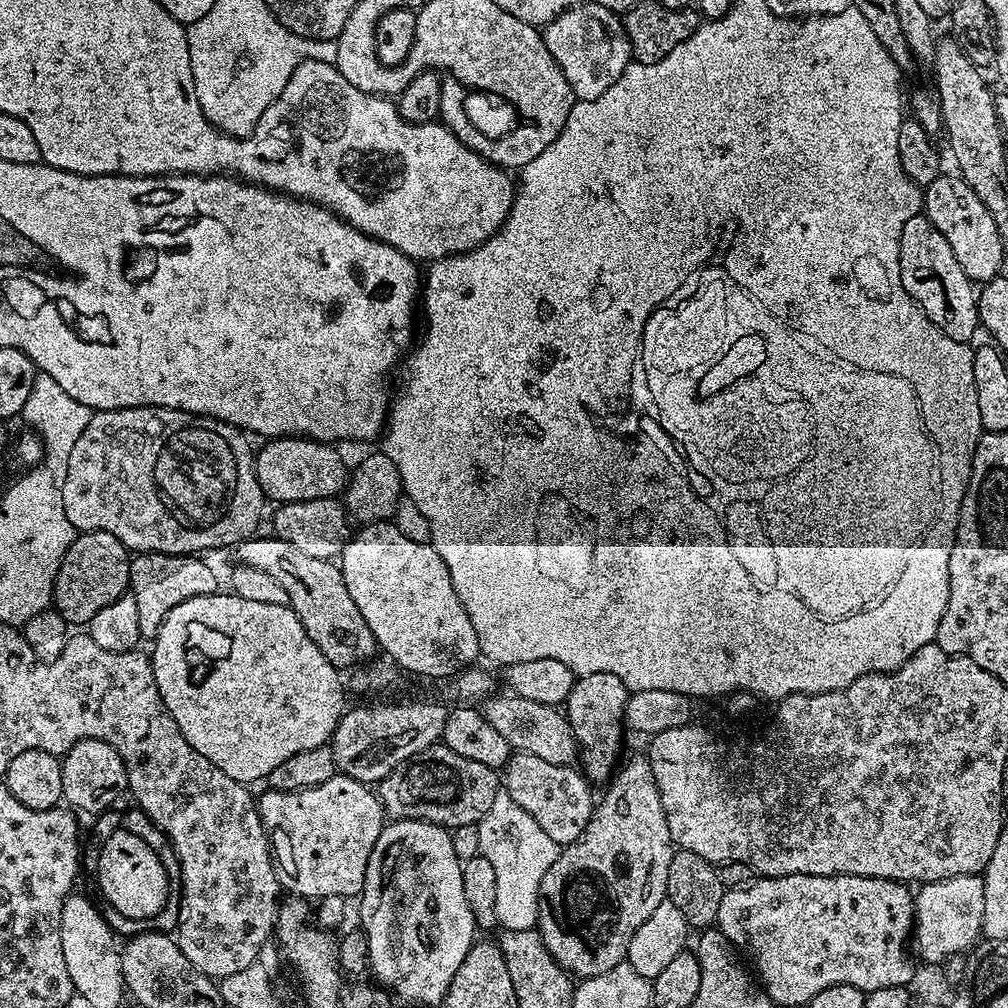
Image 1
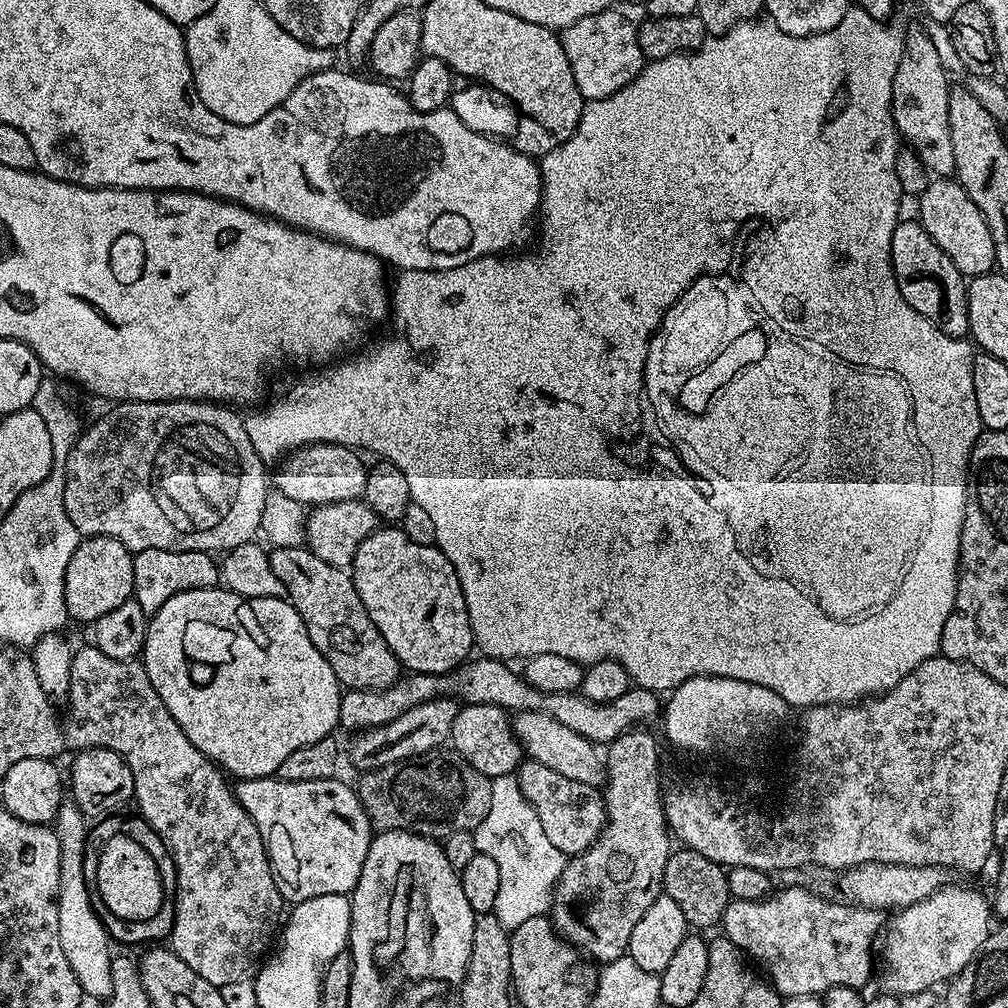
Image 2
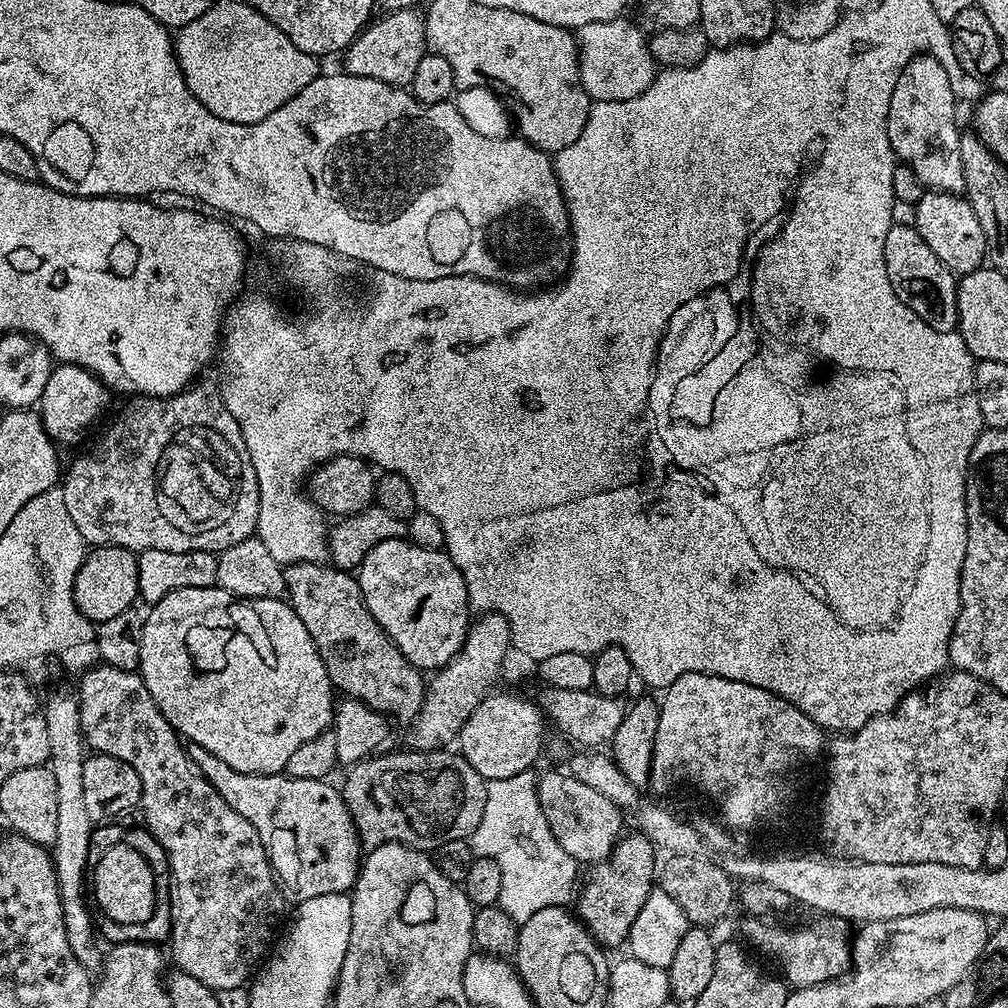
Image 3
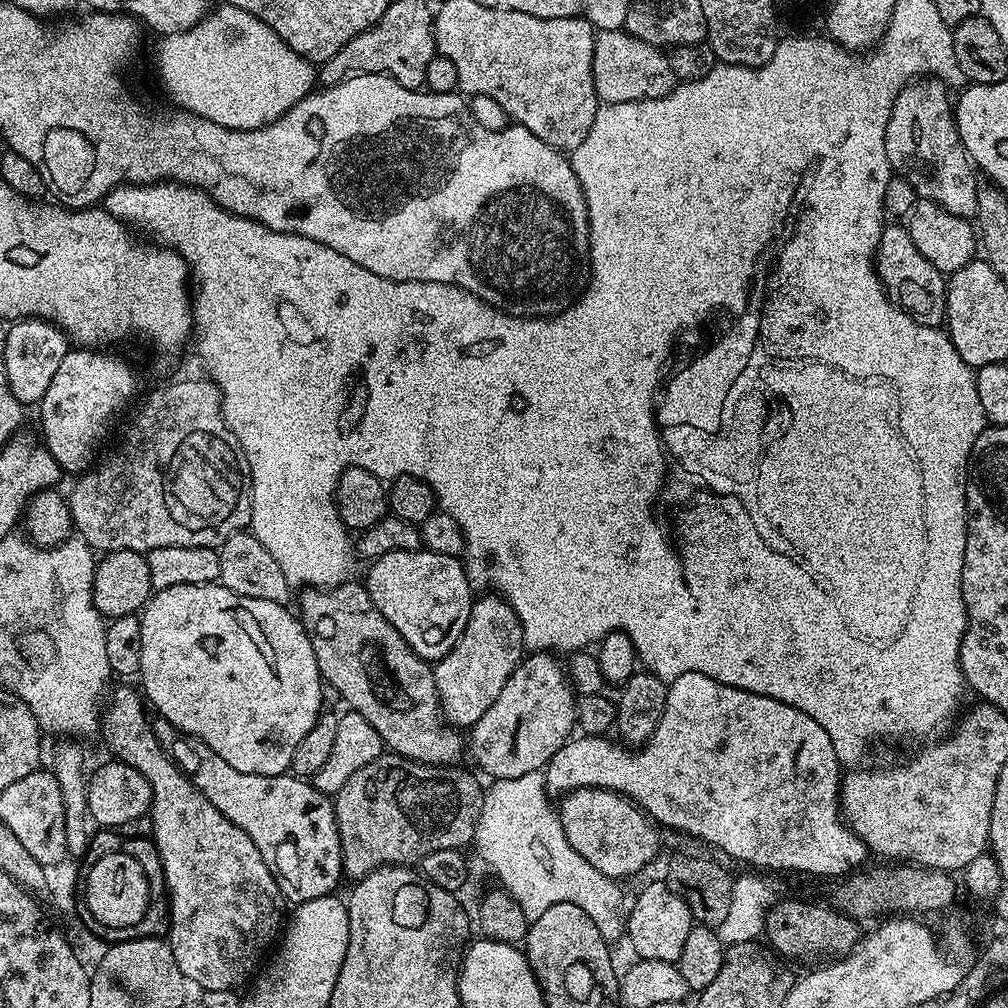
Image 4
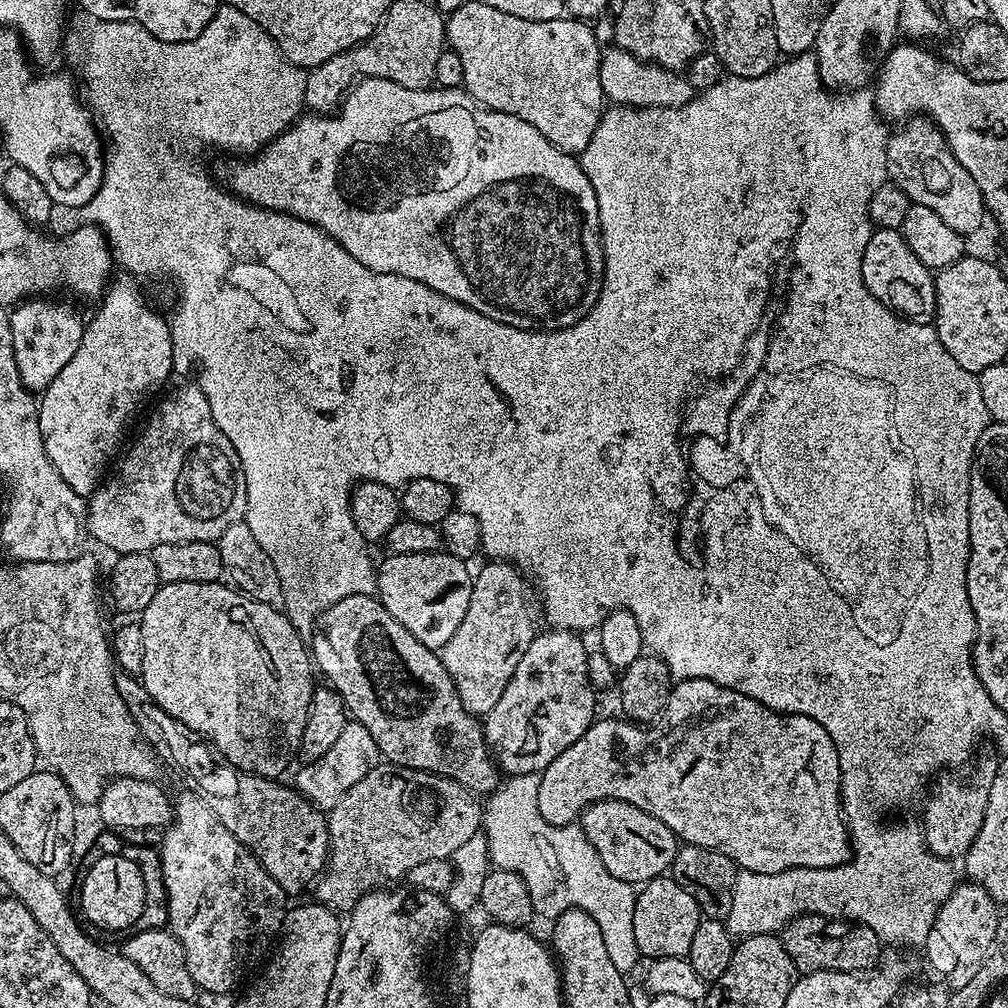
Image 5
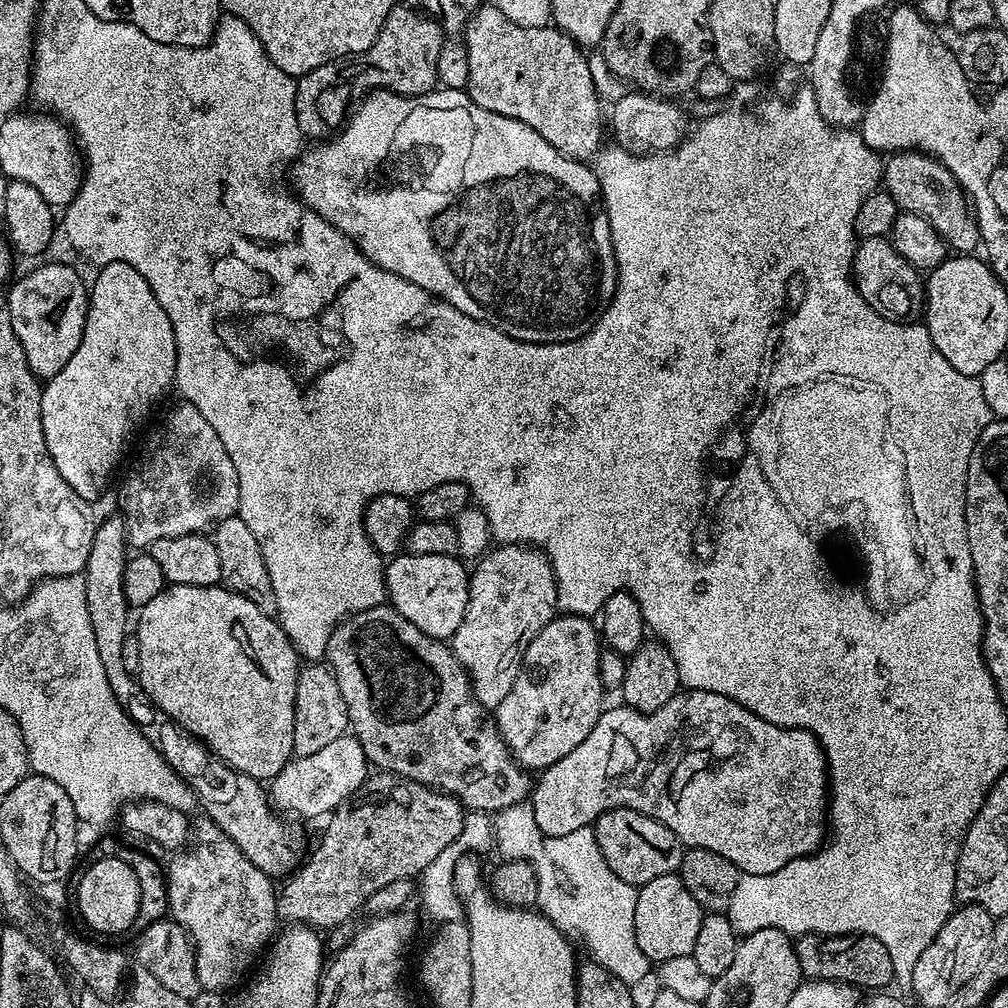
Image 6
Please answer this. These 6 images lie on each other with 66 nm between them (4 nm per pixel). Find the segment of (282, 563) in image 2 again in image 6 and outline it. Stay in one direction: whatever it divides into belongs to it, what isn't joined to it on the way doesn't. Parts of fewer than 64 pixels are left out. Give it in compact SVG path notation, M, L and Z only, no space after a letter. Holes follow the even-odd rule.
M382 603L377 608L355 612L354 615L343 620L334 630L328 643L326 663L338 678L338 690L342 690L342 698L346 698L348 723L351 731L362 742L369 765L375 766L379 771L392 772L396 776L405 776L416 782L429 784L432 788L439 788L442 792L449 792L451 796L455 796L464 805L465 809L473 812L495 814L501 812L506 806L522 804L529 799L529 773L521 768L516 759L512 757L511 750L508 749L506 742L501 738L500 732L496 728L493 713L477 702L476 696L472 692L472 682L468 679L467 668L461 666L451 647L445 641L435 640L430 634L422 634L422 630L418 630L418 626L414 626L414 622L406 622L406 618L402 618L402 614L398 614L396 608Z

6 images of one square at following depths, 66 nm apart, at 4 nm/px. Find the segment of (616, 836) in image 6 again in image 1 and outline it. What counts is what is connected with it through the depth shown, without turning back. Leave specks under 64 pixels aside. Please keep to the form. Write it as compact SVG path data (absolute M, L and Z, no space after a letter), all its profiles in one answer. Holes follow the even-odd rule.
M513 751L502 769L502 788L510 794L557 846L572 844L579 838L592 817L594 796L593 785L586 779L583 771L567 764L555 764L537 758L534 754Z

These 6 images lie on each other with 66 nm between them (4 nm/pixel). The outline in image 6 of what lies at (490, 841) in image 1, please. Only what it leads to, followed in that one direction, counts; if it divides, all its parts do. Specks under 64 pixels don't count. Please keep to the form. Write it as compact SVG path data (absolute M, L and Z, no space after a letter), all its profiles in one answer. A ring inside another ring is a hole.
M525 802L506 806L494 816L494 844L500 847L500 856L510 860L529 860L534 866L534 874L538 874L538 898L536 904L539 911L555 928L573 937L581 936L586 947L592 951L591 959L601 964L610 974L618 977L623 984L636 986L636 983L647 974L650 961L642 949L638 947L638 938L634 938L634 906L637 889L633 885L622 882L610 866L606 866L606 858L602 858L602 850L598 848L595 827L574 828L561 831L559 834L546 834L543 828L534 822L534 810L531 803Z

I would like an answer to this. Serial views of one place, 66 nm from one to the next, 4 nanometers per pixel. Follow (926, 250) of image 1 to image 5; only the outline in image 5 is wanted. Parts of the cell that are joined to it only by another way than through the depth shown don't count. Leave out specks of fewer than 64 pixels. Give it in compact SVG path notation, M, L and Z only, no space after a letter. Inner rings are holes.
M876 228L870 242L866 242L866 254L862 254L862 282L866 282L866 290L878 298L887 308L918 324L932 324L936 319L936 277L933 269L927 268L906 246L903 232L895 228Z

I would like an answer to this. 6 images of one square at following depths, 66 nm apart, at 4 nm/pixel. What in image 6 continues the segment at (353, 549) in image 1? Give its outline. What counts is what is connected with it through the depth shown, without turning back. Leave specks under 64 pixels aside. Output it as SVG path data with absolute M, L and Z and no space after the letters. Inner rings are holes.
M397 554L387 561L384 570L387 603L396 608L406 622L414 622L422 634L447 641L458 630L458 626L462 626L468 605L470 572L463 566L456 556Z

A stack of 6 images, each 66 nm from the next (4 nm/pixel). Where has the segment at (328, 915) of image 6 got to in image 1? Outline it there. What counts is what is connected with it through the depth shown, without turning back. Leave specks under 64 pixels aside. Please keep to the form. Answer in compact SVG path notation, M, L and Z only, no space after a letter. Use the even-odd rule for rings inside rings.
M442 742L414 754L405 764L396 764L392 773L378 784L380 805L392 820L429 820L449 830L479 824L501 790L502 776L497 769L482 766L482 762L474 762L474 758L462 758L462 754L454 754L454 750Z

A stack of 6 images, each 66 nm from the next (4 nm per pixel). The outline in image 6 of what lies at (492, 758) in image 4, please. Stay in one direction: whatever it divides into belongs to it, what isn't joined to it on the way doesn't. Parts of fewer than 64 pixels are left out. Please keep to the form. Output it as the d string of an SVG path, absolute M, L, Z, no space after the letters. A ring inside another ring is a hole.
M557 615L538 633L534 642L530 642L518 678L514 678L514 686L510 686L510 694L506 694L494 710L496 728L521 768L543 770L550 767L558 758L566 758L566 754L594 730L594 722L598 722L606 707L606 689L600 677L601 651L602 637L597 625L587 616Z

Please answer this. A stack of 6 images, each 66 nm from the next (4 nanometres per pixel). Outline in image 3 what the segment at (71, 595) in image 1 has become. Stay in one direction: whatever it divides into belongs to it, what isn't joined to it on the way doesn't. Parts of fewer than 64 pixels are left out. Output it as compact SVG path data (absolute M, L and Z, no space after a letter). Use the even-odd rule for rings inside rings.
M117 544L96 546L85 555L82 566L74 578L72 597L78 610L93 625L106 622L106 618L115 618L122 610L133 607L137 603L138 562L137 553L131 548L120 548Z

